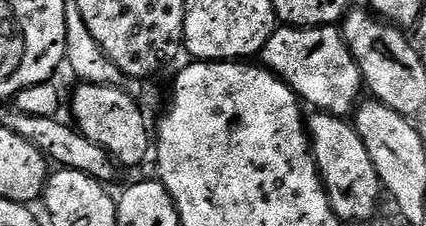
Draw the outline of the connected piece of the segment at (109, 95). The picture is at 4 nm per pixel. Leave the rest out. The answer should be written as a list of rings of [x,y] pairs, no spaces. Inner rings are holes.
[[[79,83],[74,92],[74,101],[68,108],[74,111],[73,123],[96,146],[114,157],[119,165],[138,164],[152,152],[152,132],[146,129],[146,116],[142,113],[142,104],[132,99],[124,90],[112,86],[96,86]]]

